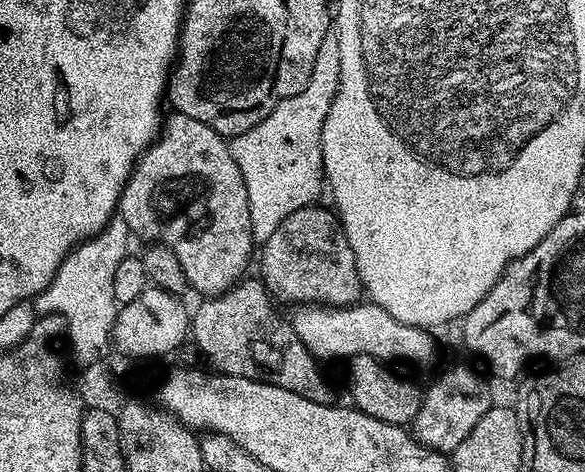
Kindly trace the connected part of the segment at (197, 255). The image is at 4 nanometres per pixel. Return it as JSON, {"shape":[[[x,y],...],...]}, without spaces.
{"shape":[[[177,112],[171,115],[163,121],[153,144],[134,163],[134,170],[122,189],[117,213],[135,239],[143,238],[143,243],[172,248],[176,260],[180,260],[180,268],[184,268],[184,276],[188,281],[194,278],[193,289],[199,295],[206,296],[210,290],[220,294],[247,273],[250,253],[256,250],[252,216],[248,216],[248,188],[244,188],[244,176],[240,176],[240,168],[232,160],[227,139],[208,128],[208,124],[192,120],[192,116]]]}

